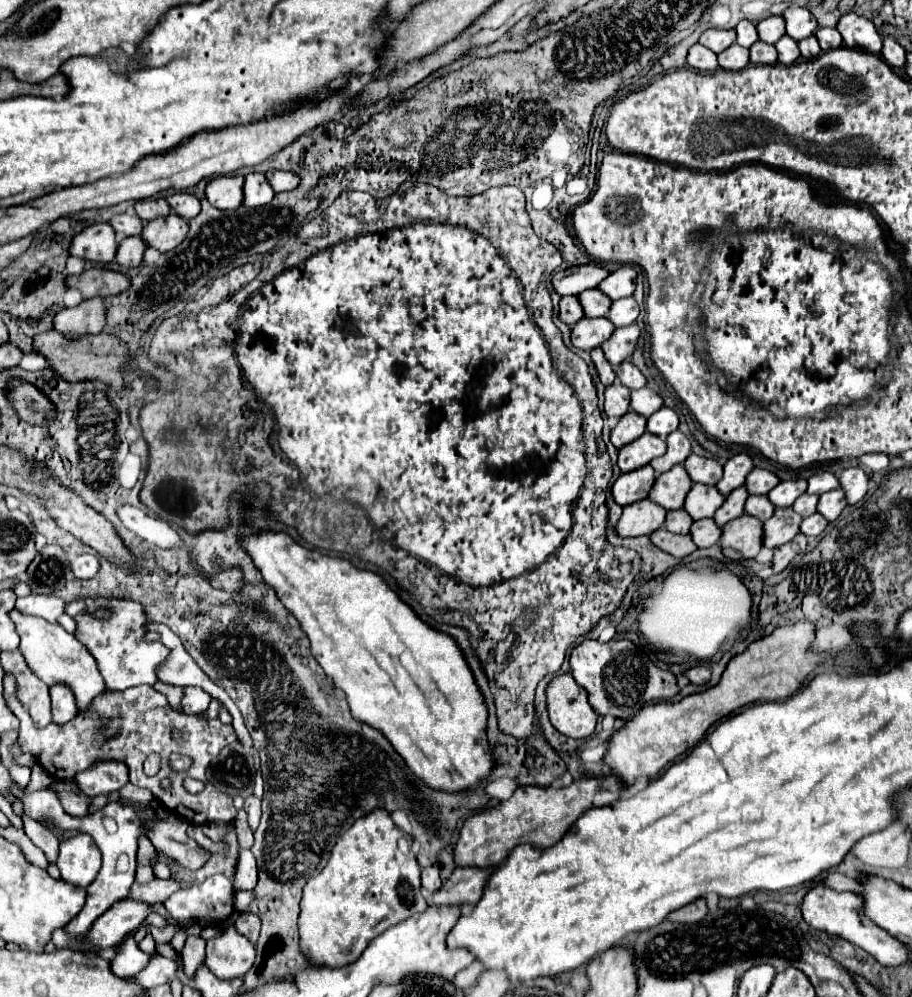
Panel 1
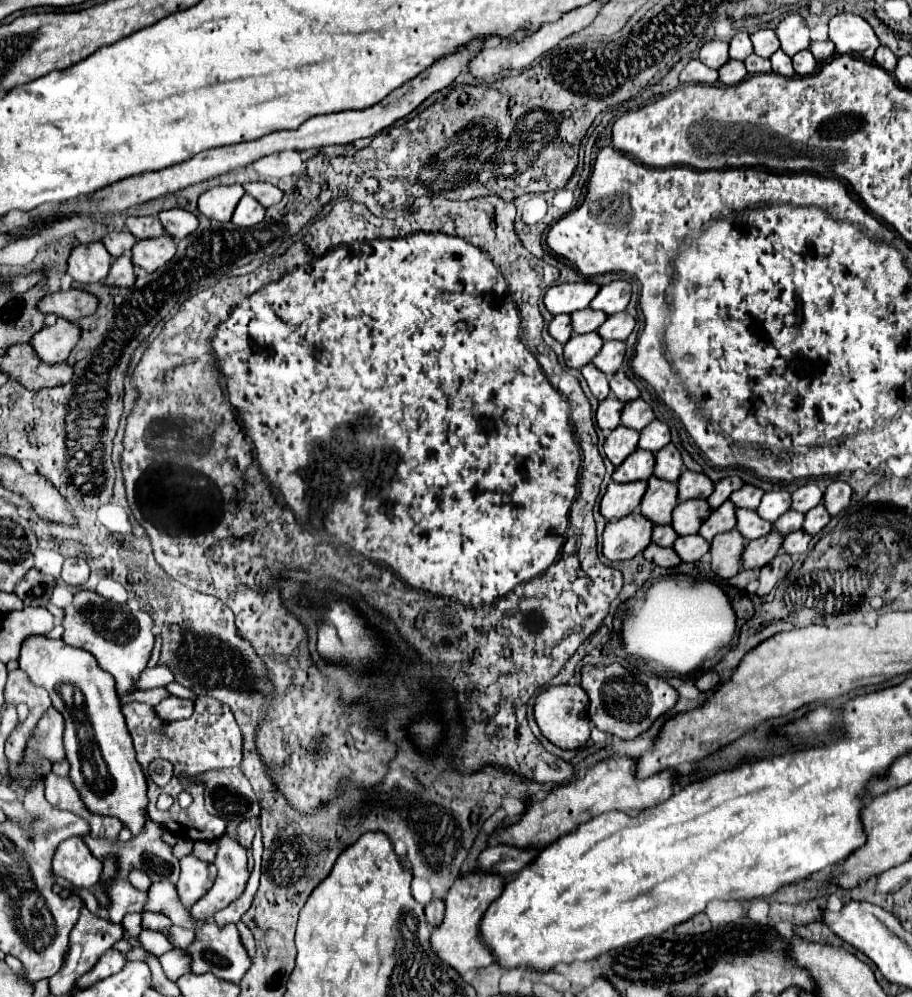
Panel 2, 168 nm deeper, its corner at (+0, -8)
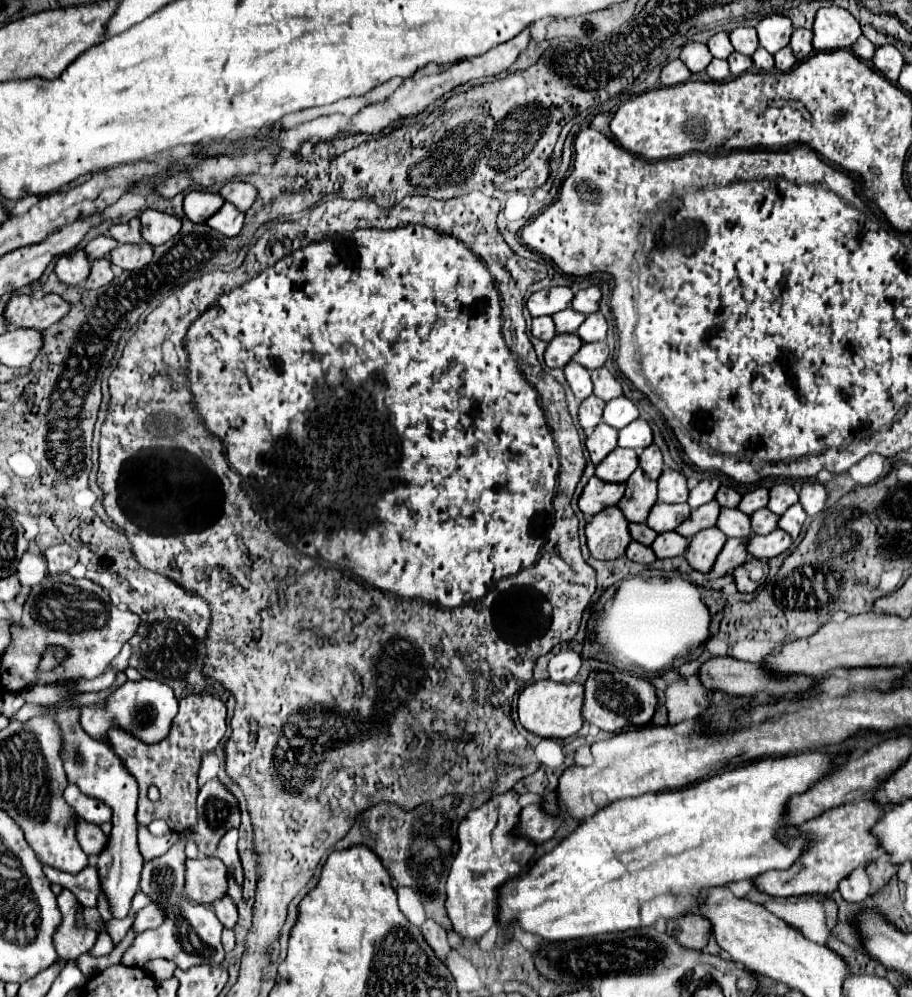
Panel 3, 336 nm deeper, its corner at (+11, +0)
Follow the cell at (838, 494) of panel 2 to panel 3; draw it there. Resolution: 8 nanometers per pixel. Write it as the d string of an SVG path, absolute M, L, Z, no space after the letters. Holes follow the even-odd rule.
M805 482L799 492L799 504L807 512L807 516L815 516L825 508L827 492L819 482Z

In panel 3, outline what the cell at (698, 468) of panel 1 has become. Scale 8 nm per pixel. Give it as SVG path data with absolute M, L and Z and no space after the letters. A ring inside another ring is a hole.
M665 468L657 480L657 488L659 488L659 502L665 502L665 504L687 502L687 494L689 494L687 480L677 470Z

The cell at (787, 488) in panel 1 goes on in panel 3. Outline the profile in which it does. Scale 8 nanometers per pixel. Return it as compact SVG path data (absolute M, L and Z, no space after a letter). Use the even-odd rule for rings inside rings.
M761 486L761 488L755 488L755 490L747 492L747 494L741 498L741 502L739 502L737 508L739 508L743 514L753 514L755 510L767 506L767 500L769 500L769 490Z

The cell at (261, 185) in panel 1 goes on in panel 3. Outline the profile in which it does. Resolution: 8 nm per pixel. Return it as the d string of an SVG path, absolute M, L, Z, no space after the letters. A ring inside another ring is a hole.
M223 204L219 208L219 212L215 212L205 224L211 230L217 230L217 232L221 232L227 238L235 238L241 232L243 218L245 218L245 214L237 214L237 210L233 210L233 206Z

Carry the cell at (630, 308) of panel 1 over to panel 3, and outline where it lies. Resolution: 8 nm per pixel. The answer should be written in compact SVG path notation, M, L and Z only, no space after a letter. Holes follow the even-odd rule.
M601 312L587 316L587 320L577 330L581 342L599 342L605 340L605 334L607 334L607 320L603 318Z

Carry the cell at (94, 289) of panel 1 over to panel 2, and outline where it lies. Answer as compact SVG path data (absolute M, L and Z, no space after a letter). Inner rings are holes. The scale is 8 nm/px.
M68 288L68 290L58 290L54 294L48 294L40 300L40 310L44 314L58 314L62 318L68 318L72 322L90 316L96 312L98 308L98 296L86 292L86 290L78 290L78 288Z

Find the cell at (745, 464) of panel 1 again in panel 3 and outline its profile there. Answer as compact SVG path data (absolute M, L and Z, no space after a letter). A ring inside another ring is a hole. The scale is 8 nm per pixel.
M717 478L701 480L701 482L689 492L689 500L687 500L687 504L691 506L691 510L693 510L693 508L699 508L699 506L711 502L711 500L715 498L717 490L719 490L719 480L717 480Z

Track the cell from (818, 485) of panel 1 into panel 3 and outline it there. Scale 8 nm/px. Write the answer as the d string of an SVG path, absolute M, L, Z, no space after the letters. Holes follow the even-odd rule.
M787 482L775 484L775 486L769 490L769 504L767 504L767 508L769 508L773 514L781 516L781 514L783 514L789 506L793 506L793 504L797 504L797 492L795 492L795 488L793 488L791 484L787 484Z

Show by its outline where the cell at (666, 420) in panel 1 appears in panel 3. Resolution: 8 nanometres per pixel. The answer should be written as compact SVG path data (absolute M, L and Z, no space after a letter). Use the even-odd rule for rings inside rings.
M643 418L633 420L629 426L625 426L619 432L619 446L621 448L633 448L633 450L643 450L647 446L651 446L653 442L653 434L649 424Z

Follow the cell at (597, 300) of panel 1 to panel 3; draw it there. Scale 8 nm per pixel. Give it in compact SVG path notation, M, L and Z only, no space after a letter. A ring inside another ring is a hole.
M561 310L561 314L553 314L553 322L555 322L555 332L557 334L567 334L567 332L575 332L581 324L583 324L585 316L577 314L575 310Z

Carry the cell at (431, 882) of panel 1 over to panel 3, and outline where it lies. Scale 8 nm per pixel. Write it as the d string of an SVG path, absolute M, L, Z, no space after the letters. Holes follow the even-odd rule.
M425 920L425 924L423 924L423 938L433 948L433 952L437 954L437 958L441 962L445 962L447 956L449 956L449 952L451 952L451 946L449 946L445 930L441 930L441 926L437 926L437 922Z

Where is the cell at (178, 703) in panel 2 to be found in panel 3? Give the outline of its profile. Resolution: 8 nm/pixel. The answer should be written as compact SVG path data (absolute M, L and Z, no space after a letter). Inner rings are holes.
M137 680L137 682L125 682L117 690L113 690L103 704L83 706L81 708L81 728L95 740L107 740L109 730L113 726L133 734L137 740L145 744L157 744L161 742L171 728L171 720L177 714L177 700L169 686L157 680Z

